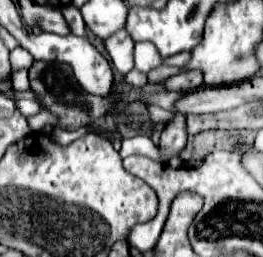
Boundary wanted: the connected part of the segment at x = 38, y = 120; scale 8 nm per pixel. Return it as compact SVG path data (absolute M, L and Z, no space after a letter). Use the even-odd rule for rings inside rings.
M41 109L36 115L27 117L27 121L33 131L40 131L46 125L55 125L57 118L47 110Z

